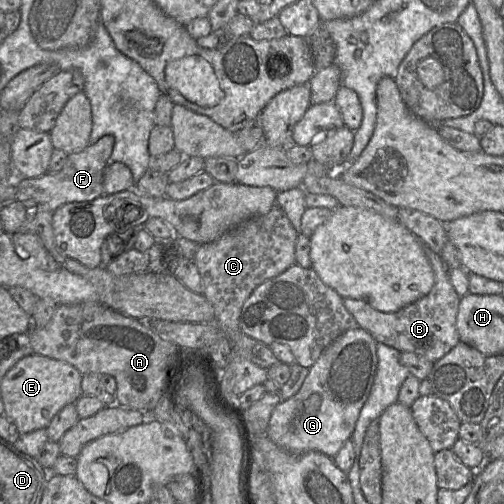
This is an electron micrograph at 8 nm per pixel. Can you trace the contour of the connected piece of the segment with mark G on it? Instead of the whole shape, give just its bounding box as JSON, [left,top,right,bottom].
[266,327,378,458]

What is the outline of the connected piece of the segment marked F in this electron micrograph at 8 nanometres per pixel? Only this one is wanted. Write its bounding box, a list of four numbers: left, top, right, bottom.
[16,135,114,211]

